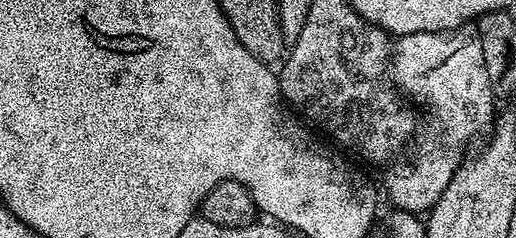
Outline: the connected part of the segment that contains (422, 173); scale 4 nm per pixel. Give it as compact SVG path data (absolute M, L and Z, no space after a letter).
M472 24L442 33L403 35L391 53L391 77L407 96L426 107L430 137L429 151L419 154L413 165L386 175L385 193L394 210L425 215L439 195L447 191L447 183L457 173L465 148L480 133L488 134L495 121L495 96L483 63L480 35Z

